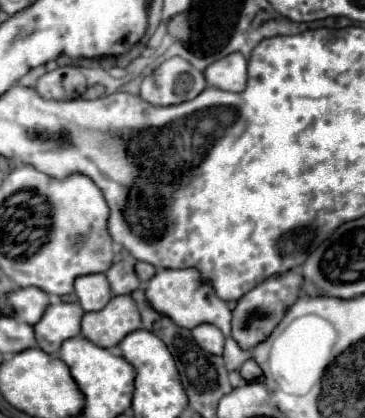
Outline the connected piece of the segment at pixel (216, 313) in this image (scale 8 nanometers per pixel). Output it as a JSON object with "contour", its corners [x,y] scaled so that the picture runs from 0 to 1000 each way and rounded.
{"contour":[[[529,641],[430,646],[425,660],[397,679],[397,713],[403,713],[403,727],[425,746],[458,756],[474,775],[496,785],[534,785],[545,770],[567,770],[567,775],[595,780],[616,804],[633,799],[633,742],[622,737],[611,718],[589,708],[573,679],[545,675],[545,651],[534,651]]]}

